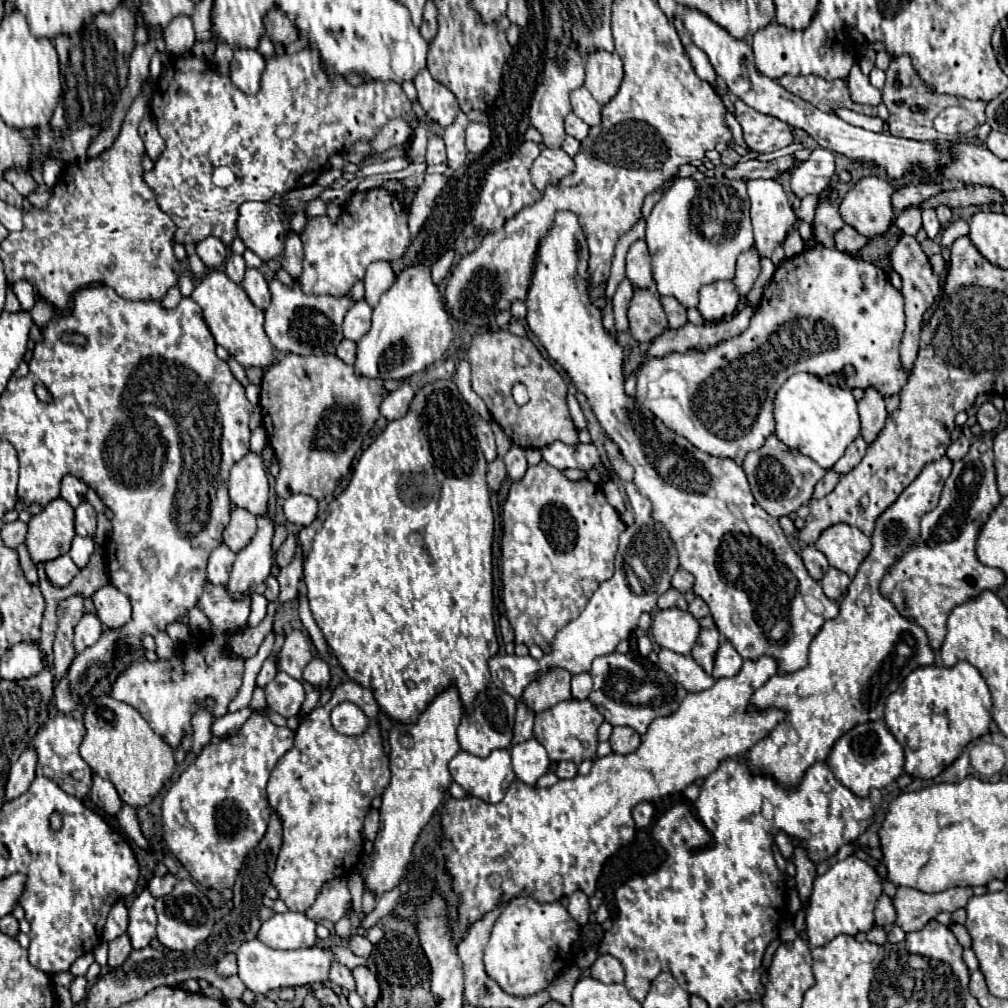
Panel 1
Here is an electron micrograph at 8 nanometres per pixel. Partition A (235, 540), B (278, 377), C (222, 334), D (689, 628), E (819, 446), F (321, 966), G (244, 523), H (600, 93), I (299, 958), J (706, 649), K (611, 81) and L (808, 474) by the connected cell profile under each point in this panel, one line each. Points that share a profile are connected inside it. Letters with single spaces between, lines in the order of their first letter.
A G
B
C
D
E
F I
H K
J
L

